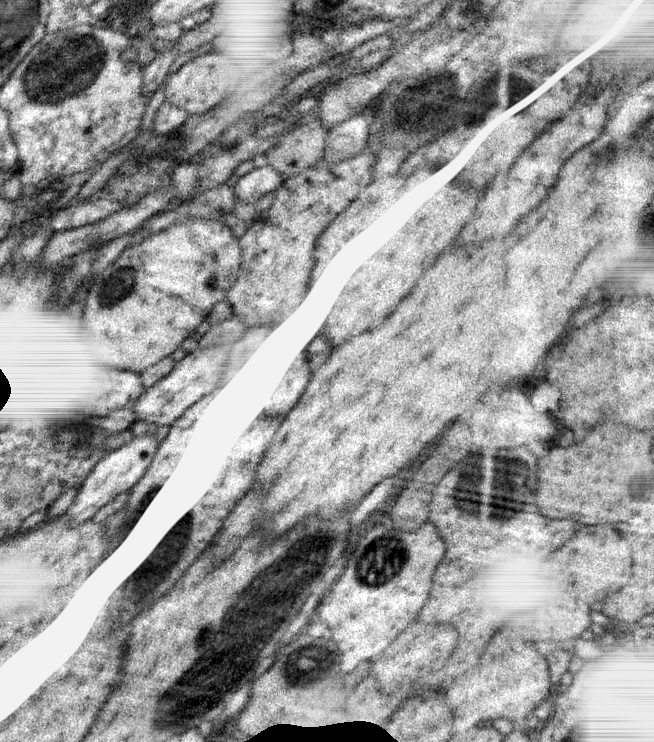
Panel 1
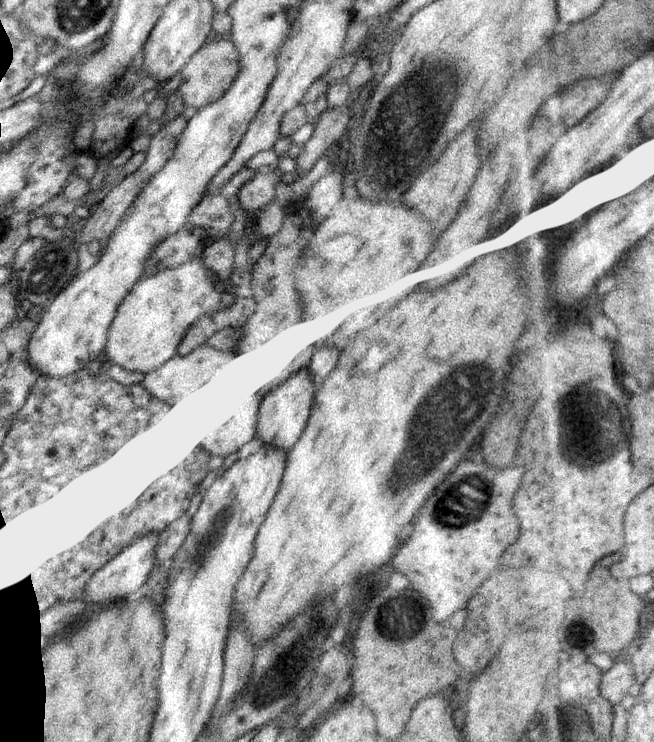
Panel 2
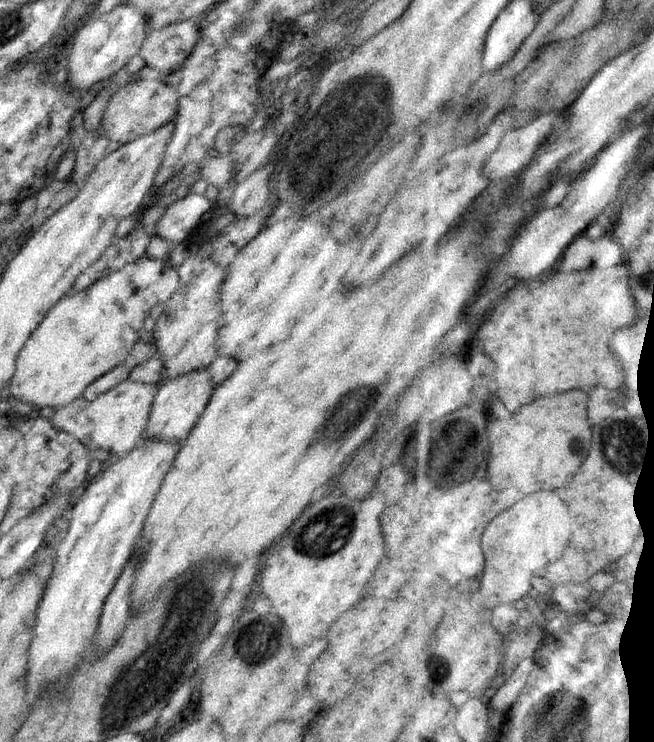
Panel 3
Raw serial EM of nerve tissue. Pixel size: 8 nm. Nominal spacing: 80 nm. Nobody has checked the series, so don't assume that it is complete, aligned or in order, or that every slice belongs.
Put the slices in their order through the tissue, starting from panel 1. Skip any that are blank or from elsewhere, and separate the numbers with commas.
1, 3, 2

